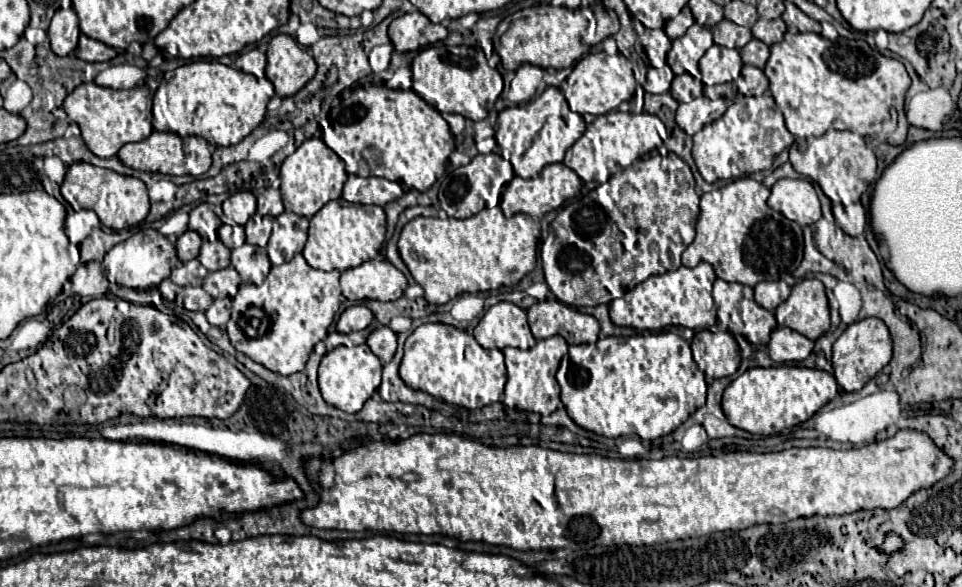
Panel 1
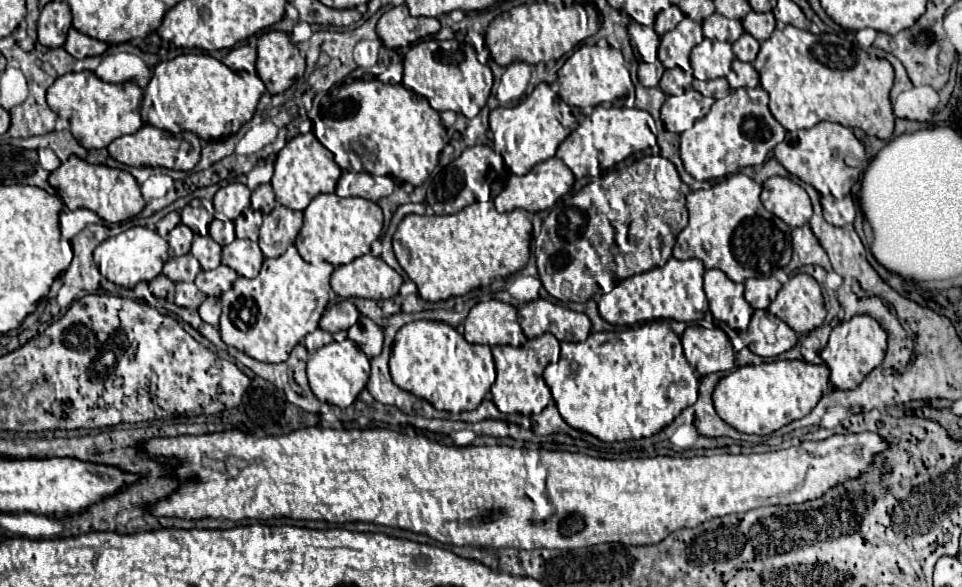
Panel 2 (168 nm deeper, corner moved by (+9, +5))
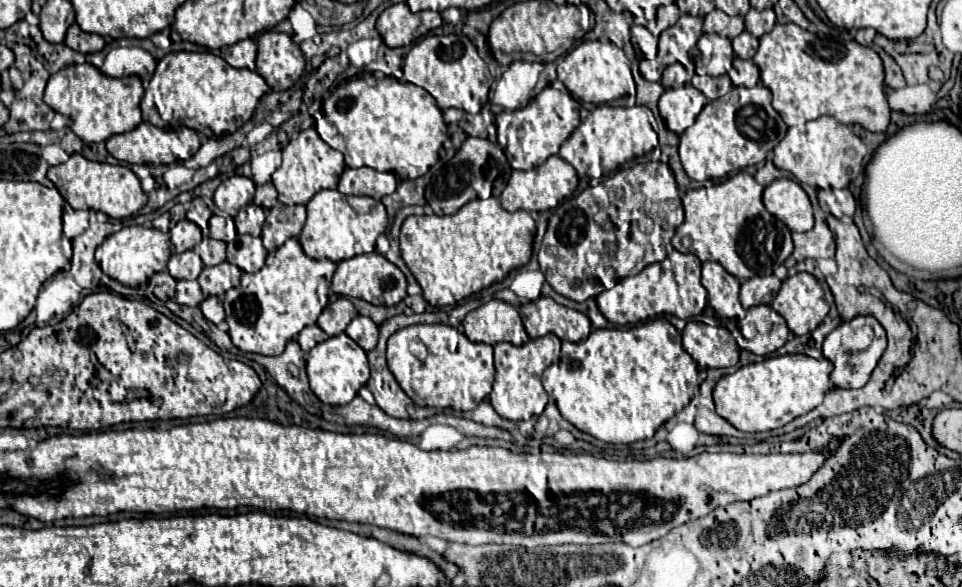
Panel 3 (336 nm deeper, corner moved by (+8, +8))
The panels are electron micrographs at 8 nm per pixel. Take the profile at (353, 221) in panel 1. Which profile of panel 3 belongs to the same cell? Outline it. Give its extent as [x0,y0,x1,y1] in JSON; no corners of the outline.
[299,190,387,262]

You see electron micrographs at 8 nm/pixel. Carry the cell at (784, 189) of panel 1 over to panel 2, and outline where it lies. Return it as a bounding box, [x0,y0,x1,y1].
[762,177,812,227]

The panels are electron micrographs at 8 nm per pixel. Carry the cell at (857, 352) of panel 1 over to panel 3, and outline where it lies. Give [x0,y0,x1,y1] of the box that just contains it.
[823,316,887,388]

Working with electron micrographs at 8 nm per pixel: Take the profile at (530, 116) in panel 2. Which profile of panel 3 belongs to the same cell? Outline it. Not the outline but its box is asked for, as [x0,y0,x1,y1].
[495,86,581,170]

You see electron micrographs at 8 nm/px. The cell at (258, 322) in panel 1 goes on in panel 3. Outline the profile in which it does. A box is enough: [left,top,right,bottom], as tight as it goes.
[223,238,337,356]

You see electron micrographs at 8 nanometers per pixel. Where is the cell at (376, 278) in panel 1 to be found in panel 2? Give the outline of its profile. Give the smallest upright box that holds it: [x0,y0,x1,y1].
[330,255,402,301]

